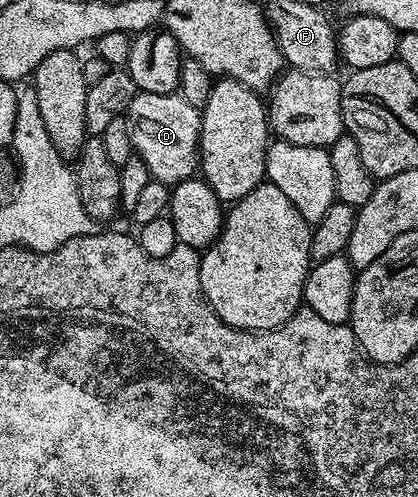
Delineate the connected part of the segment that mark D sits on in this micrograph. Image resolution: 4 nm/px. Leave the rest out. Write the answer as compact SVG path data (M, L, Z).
M137 92L126 114L130 139L135 156L146 163L155 180L171 187L195 178L198 173L200 152L200 114L186 99L176 93L154 95Z

